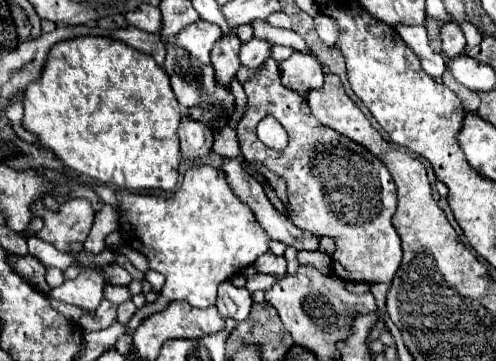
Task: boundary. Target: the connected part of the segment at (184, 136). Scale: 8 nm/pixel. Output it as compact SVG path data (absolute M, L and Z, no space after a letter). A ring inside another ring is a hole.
M187 113L181 117L181 125L177 129L177 137L181 143L181 153L187 159L201 157L211 151L213 145L213 131L207 123L199 123L191 119Z

